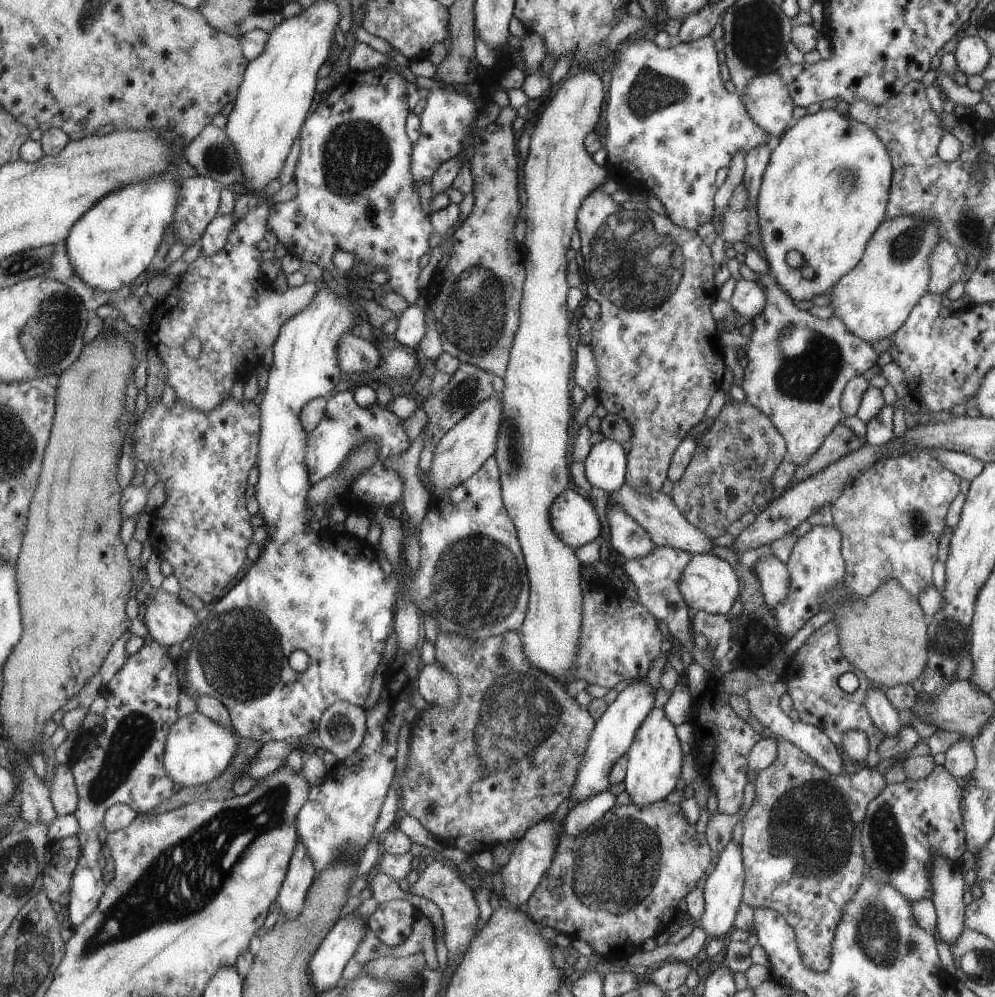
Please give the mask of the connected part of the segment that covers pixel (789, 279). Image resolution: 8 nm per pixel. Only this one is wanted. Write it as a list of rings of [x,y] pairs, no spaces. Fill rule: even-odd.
[[[834,109],[818,110],[813,114],[805,114],[799,118],[789,130],[780,136],[779,144],[773,148],[770,154],[767,167],[761,176],[761,183],[759,193],[756,199],[756,212],[759,224],[759,240],[761,240],[761,248],[763,248],[763,255],[768,265],[768,270],[771,270],[771,276],[776,281],[776,284],[788,294],[794,301],[809,301],[812,296],[823,295],[845,275],[845,272],[850,272],[858,263],[860,263],[861,256],[864,255],[865,244],[871,238],[871,234],[879,227],[881,222],[885,222],[885,208],[888,200],[888,195],[891,187],[891,174],[893,168],[891,165],[891,158],[889,152],[884,145],[884,142],[877,137],[868,125],[862,124],[860,121],[854,120],[846,113],[838,114]],[[790,250],[795,250],[803,257],[803,265],[799,268],[790,268],[785,262],[785,255]],[[803,266],[811,268],[814,272],[813,278],[805,280],[801,276],[801,269]]]

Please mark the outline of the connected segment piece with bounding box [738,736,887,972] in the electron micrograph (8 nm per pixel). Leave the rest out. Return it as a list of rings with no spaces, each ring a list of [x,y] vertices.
[[[774,737],[776,744],[775,760],[765,769],[758,772],[755,781],[755,798],[751,802],[751,807],[745,812],[741,820],[742,831],[738,834],[740,849],[743,850],[743,866],[744,866],[744,893],[743,900],[747,906],[753,908],[767,908],[784,917],[784,920],[792,928],[792,932],[796,936],[796,944],[799,946],[800,957],[803,958],[803,964],[807,965],[813,972],[825,972],[832,964],[832,942],[835,938],[837,923],[840,922],[841,916],[844,914],[845,905],[860,890],[861,880],[863,879],[863,850],[861,850],[861,822],[865,817],[867,804],[880,795],[884,790],[887,782],[884,776],[877,773],[875,768],[869,766],[855,767],[855,770],[847,775],[833,775],[820,768],[807,753],[797,748],[791,741]]]

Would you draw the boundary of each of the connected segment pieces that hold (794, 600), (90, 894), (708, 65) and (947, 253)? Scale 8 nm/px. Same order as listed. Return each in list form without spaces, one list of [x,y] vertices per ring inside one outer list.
[[[832,523],[826,526],[811,526],[808,532],[795,540],[789,558],[784,563],[788,573],[787,596],[777,606],[768,608],[776,619],[774,635],[781,642],[791,639],[807,620],[820,611],[823,590],[829,592],[829,588],[835,588],[839,582],[843,583],[844,558],[840,547],[841,532]]]
[[[156,641],[149,642],[148,644],[143,644],[137,652],[127,656],[125,660],[125,666],[115,674],[115,678],[111,680],[107,685],[107,690],[109,690],[109,694],[107,694],[108,701],[108,710],[105,715],[106,725],[102,730],[93,729],[91,731],[82,731],[78,736],[73,747],[74,751],[72,754],[72,758],[70,760],[71,768],[73,770],[73,774],[75,776],[76,784],[79,792],[80,802],[78,804],[78,810],[74,813],[74,816],[77,816],[79,820],[79,824],[81,824],[81,832],[79,832],[79,841],[81,842],[81,850],[83,850],[83,854],[81,856],[80,864],[77,866],[75,875],[73,876],[72,881],[72,892],[71,892],[71,903],[69,905],[68,917],[72,924],[72,928],[75,930],[78,926],[85,923],[85,920],[89,919],[89,916],[92,916],[96,909],[100,905],[101,898],[104,896],[106,886],[105,880],[103,880],[103,870],[101,866],[99,866],[99,858],[102,857],[101,850],[103,850],[103,846],[101,845],[101,840],[99,840],[99,828],[101,828],[101,824],[104,825],[104,817],[108,812],[110,807],[113,807],[115,804],[122,803],[126,806],[129,806],[131,810],[133,810],[136,815],[143,815],[151,813],[156,806],[159,806],[163,800],[167,800],[169,796],[171,796],[171,777],[165,773],[164,768],[164,744],[167,742],[168,733],[171,731],[171,727],[178,718],[177,715],[177,702],[178,695],[181,690],[181,685],[178,684],[177,676],[176,676],[176,660],[173,660],[171,656],[169,656],[167,647],[158,644]]]
[[[633,34],[627,36],[619,46],[613,50],[613,60],[611,66],[606,73],[608,88],[608,100],[605,100],[605,150],[607,151],[607,158],[604,168],[607,170],[608,180],[613,181],[619,187],[624,187],[625,190],[634,192],[650,192],[653,197],[657,198],[661,205],[665,208],[665,215],[677,226],[677,228],[691,230],[695,232],[697,228],[705,223],[713,223],[715,218],[715,172],[721,166],[729,166],[732,157],[738,151],[743,150],[747,153],[751,148],[756,148],[757,144],[767,143],[769,135],[748,116],[747,110],[744,108],[743,101],[740,96],[729,94],[723,88],[723,82],[719,84],[719,60],[717,60],[717,52],[713,48],[713,39],[706,35],[699,39],[693,40],[689,43],[680,43],[667,49],[659,49],[652,39],[651,34]]]
[[[943,240],[933,244],[928,264],[929,272],[933,272],[933,276],[929,276],[928,293],[943,296],[945,290],[963,280],[966,264],[957,260],[956,248]]]

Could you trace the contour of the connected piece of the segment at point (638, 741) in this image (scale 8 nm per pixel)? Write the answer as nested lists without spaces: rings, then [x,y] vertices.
[[[652,708],[645,716],[640,728],[635,732],[635,738],[626,756],[626,774],[622,782],[631,804],[649,806],[665,799],[665,796],[675,789],[681,770],[681,748],[675,736],[675,728],[663,714],[662,708]]]

